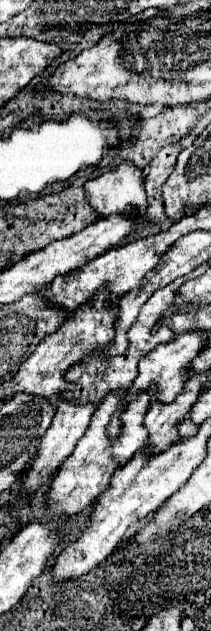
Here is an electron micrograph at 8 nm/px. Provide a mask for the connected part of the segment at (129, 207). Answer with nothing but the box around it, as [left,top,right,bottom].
[84,162,146,216]

